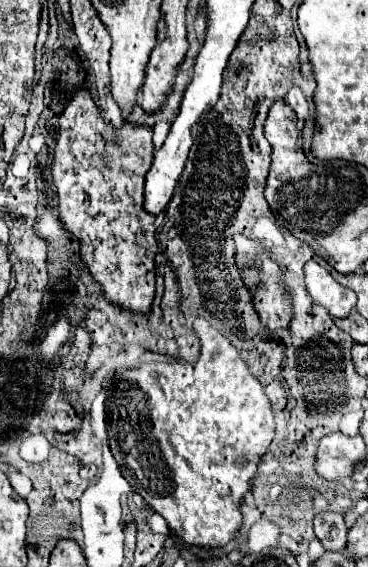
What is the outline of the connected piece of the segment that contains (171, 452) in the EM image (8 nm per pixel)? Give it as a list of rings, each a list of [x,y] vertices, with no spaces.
[[[204,318],[194,322],[194,332],[200,340],[200,358],[196,364],[148,362],[126,368],[108,380],[108,444],[122,476],[134,492],[168,522],[170,530],[182,542],[224,546],[242,526],[238,506],[252,488],[258,462],[274,438],[274,418],[264,388],[250,374],[228,338]]]

